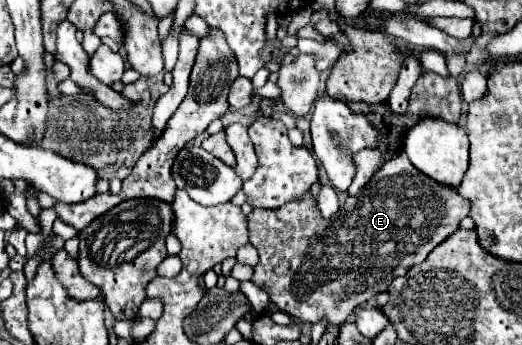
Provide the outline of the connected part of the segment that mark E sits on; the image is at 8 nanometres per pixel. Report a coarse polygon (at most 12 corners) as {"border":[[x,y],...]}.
{"border":[[400,151],[338,213],[248,215],[252,283],[340,325],[422,263],[468,201]]}

